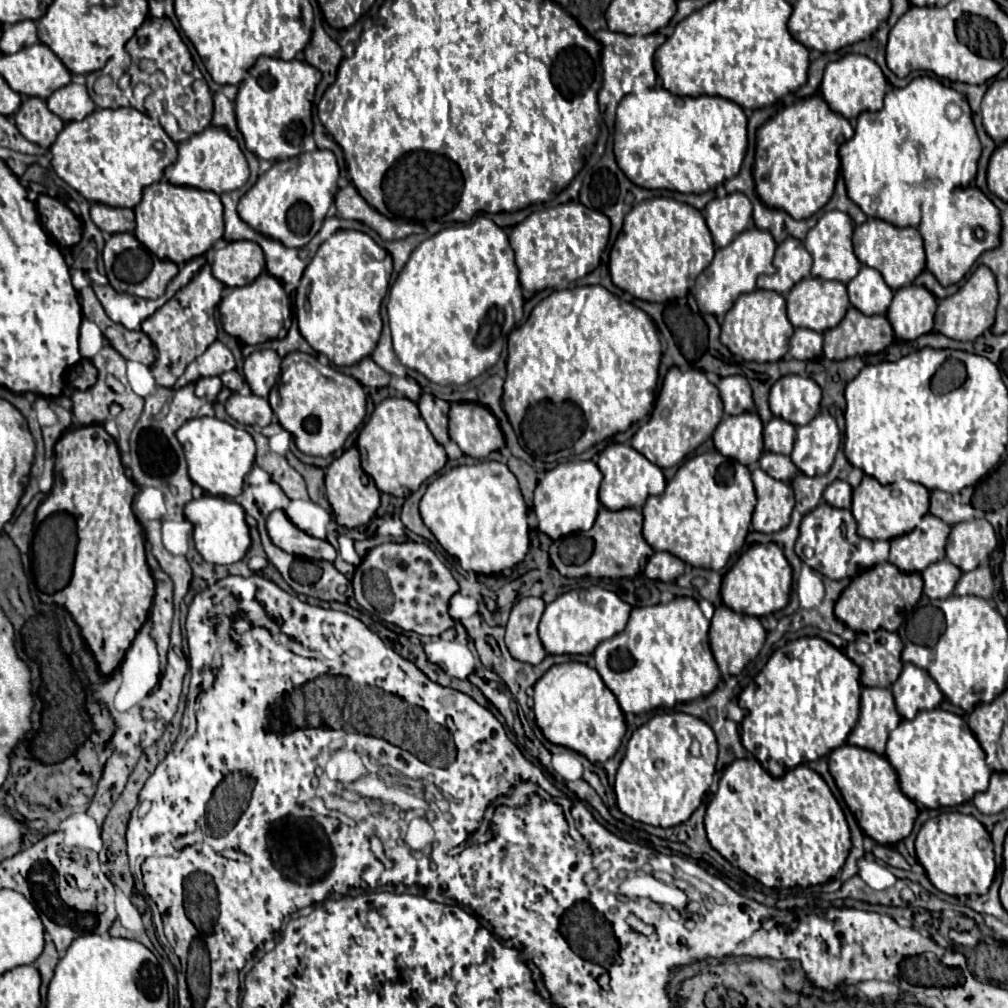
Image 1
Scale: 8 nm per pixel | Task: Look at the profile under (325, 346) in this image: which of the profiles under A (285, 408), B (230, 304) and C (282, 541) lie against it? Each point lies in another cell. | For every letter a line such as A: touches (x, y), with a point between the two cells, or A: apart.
A: touches (332, 364)
B: touches (293, 305)
C: apart

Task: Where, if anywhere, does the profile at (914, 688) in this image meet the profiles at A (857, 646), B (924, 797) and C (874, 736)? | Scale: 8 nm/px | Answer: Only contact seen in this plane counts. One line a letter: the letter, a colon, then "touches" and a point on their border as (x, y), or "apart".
A: touches (895, 681)
B: touches (920, 711)
C: touches (895, 704)

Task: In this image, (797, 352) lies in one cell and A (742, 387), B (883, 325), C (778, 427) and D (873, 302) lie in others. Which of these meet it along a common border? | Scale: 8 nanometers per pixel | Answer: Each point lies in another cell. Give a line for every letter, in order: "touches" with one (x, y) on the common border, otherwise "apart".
A: apart
B: touches (822, 345)
C: apart
D: apart

